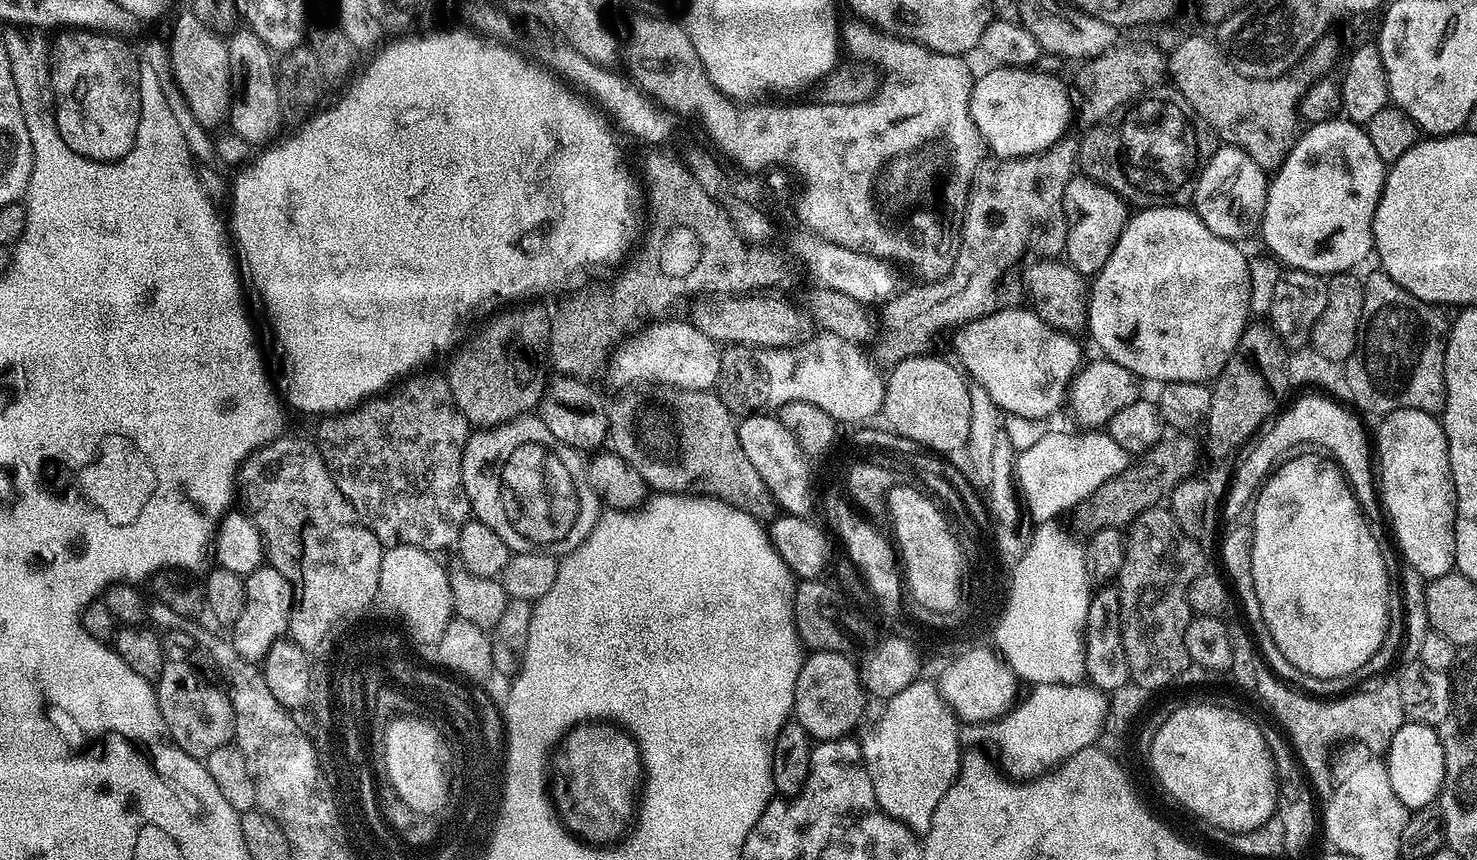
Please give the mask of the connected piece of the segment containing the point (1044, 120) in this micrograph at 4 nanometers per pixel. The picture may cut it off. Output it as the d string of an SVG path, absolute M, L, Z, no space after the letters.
M992 66L989 69L985 76L975 77L968 110L974 126L980 131L981 141L993 157L1035 156L1037 152L1045 152L1051 144L1056 144L1069 131L1068 122L1074 116L1074 100L1068 97L1062 81L1025 68Z

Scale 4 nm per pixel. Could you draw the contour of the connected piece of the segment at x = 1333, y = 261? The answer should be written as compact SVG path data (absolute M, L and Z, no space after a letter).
M1333 118L1305 127L1286 159L1275 169L1268 185L1264 216L1258 229L1269 248L1265 249L1281 265L1298 272L1335 274L1356 270L1374 252L1372 223L1384 189L1385 175L1385 162L1378 158L1378 150L1374 150L1367 131L1361 125L1353 124L1347 118Z

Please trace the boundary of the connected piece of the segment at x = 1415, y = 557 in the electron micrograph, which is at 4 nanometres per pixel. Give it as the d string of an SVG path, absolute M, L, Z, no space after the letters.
M1422 410L1389 412L1379 424L1380 429L1376 436L1374 432L1374 452L1378 457L1378 488L1382 493L1386 516L1392 519L1400 552L1408 559L1407 567L1418 570L1418 574L1422 574L1425 581L1433 580L1453 571L1456 563L1456 487L1450 474L1448 439L1444 433L1444 425L1433 413Z

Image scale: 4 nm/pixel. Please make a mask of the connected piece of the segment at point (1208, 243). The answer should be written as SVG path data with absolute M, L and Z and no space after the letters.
M1148 206L1145 212L1129 215L1128 223L1125 224L1110 258L1102 266L1102 270L1096 273L1091 281L1088 290L1088 322L1086 332L1092 335L1092 340L1101 348L1103 355L1111 361L1115 361L1118 366L1125 367L1139 378L1148 380L1160 380L1164 384L1174 382L1205 382L1215 381L1221 370L1230 361L1244 330L1250 324L1250 270L1248 269L1249 257L1244 256L1239 243L1222 238L1202 222L1202 218L1195 210L1188 206L1170 208L1167 206Z

